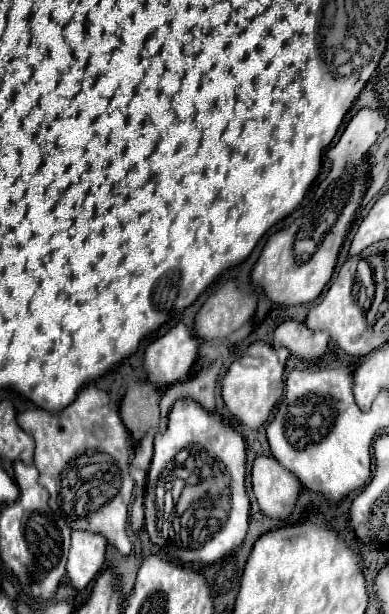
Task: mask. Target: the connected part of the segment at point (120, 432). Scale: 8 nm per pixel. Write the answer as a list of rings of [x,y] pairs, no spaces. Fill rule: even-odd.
[[[87,385],[79,391],[75,401],[61,413],[49,413],[45,409],[25,409],[17,415],[17,423],[29,431],[35,439],[35,465],[39,469],[39,483],[51,493],[49,505],[57,511],[73,529],[101,533],[113,543],[121,555],[129,555],[133,549],[129,537],[129,505],[133,499],[133,477],[129,463],[129,431],[123,425],[119,411],[113,409],[105,391],[95,385]]]

